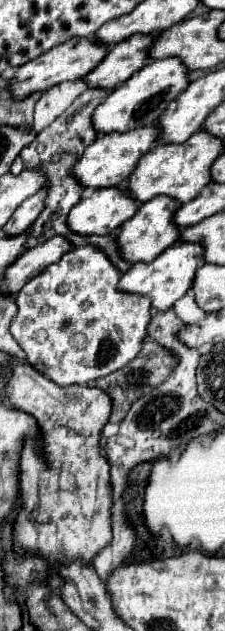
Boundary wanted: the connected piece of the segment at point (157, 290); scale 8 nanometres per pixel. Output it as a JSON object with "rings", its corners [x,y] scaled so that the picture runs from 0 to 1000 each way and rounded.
{"rings":[[[782,385],[702,404],[676,417],[596,417],[533,442],[533,458],[569,464],[658,468],[702,493],[756,490],[853,455],[871,426],[907,417],[907,395],[880,385]]]}

